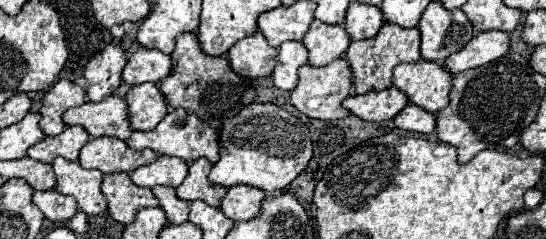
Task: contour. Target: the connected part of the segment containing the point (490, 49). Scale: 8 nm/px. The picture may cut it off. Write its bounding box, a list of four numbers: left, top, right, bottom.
[447,31,511,73]

